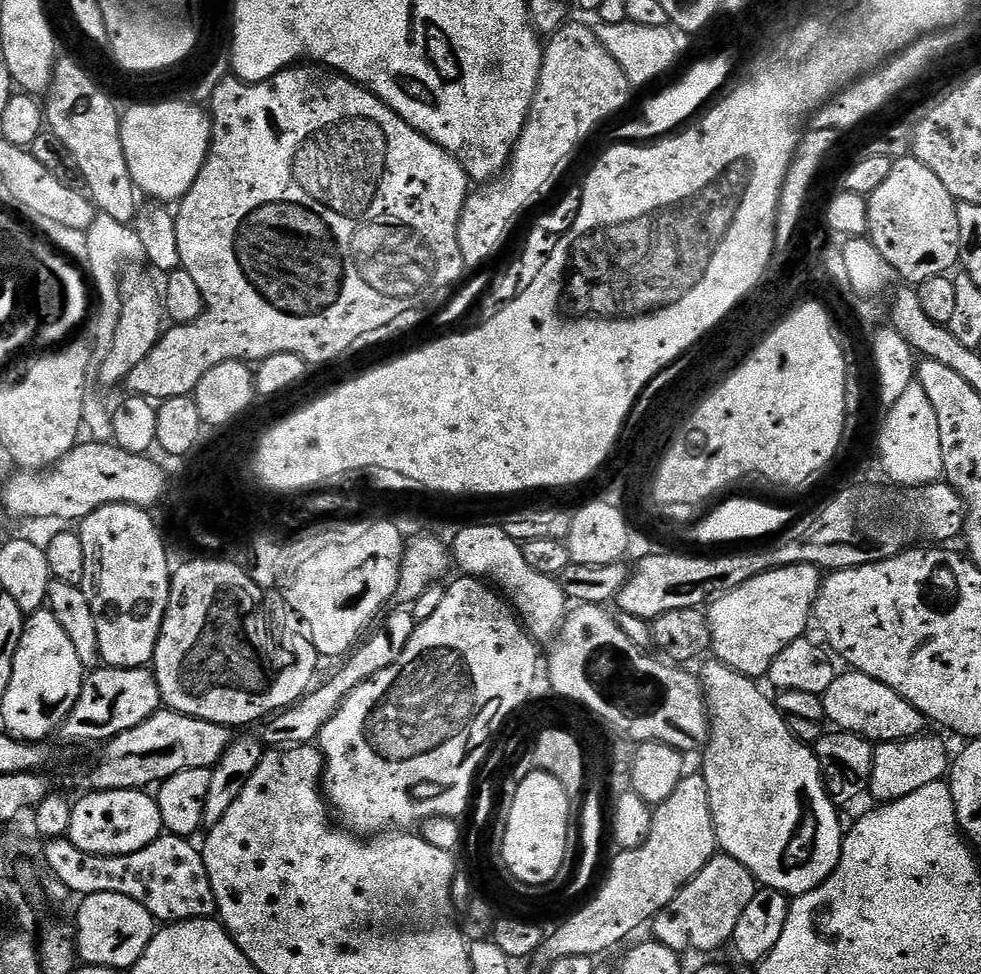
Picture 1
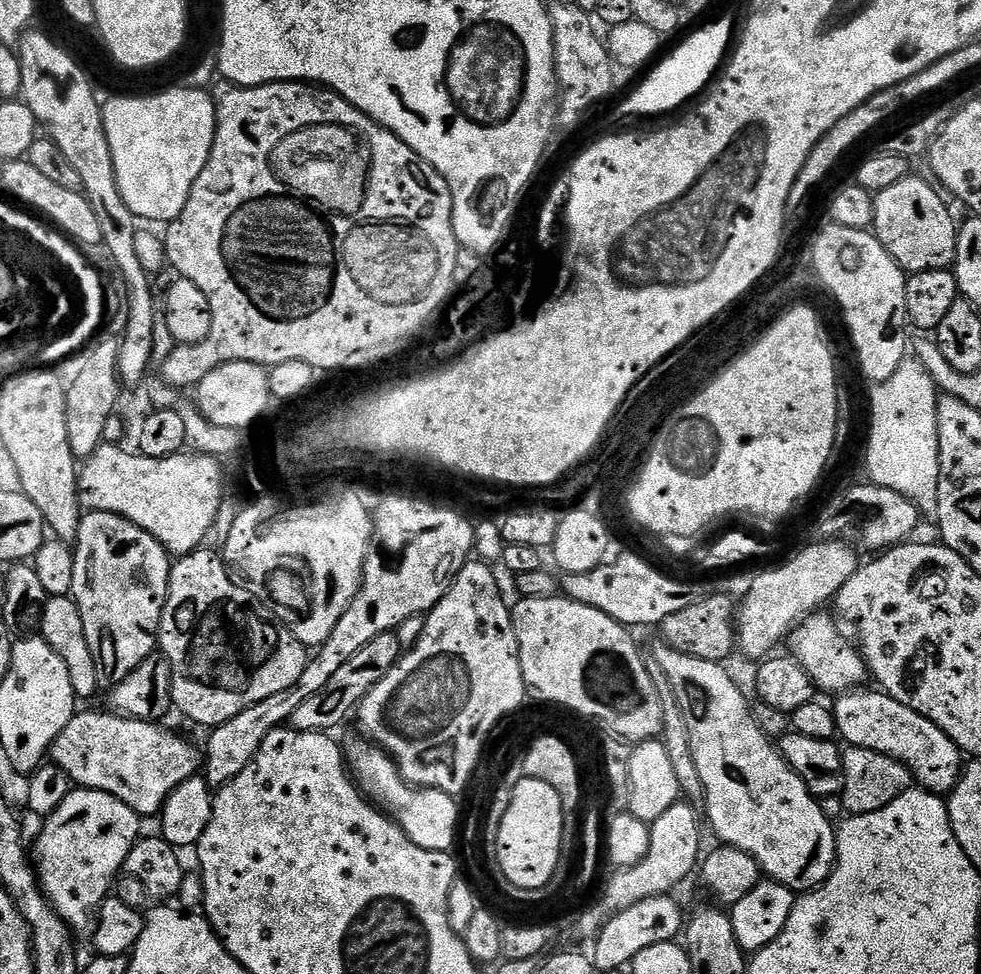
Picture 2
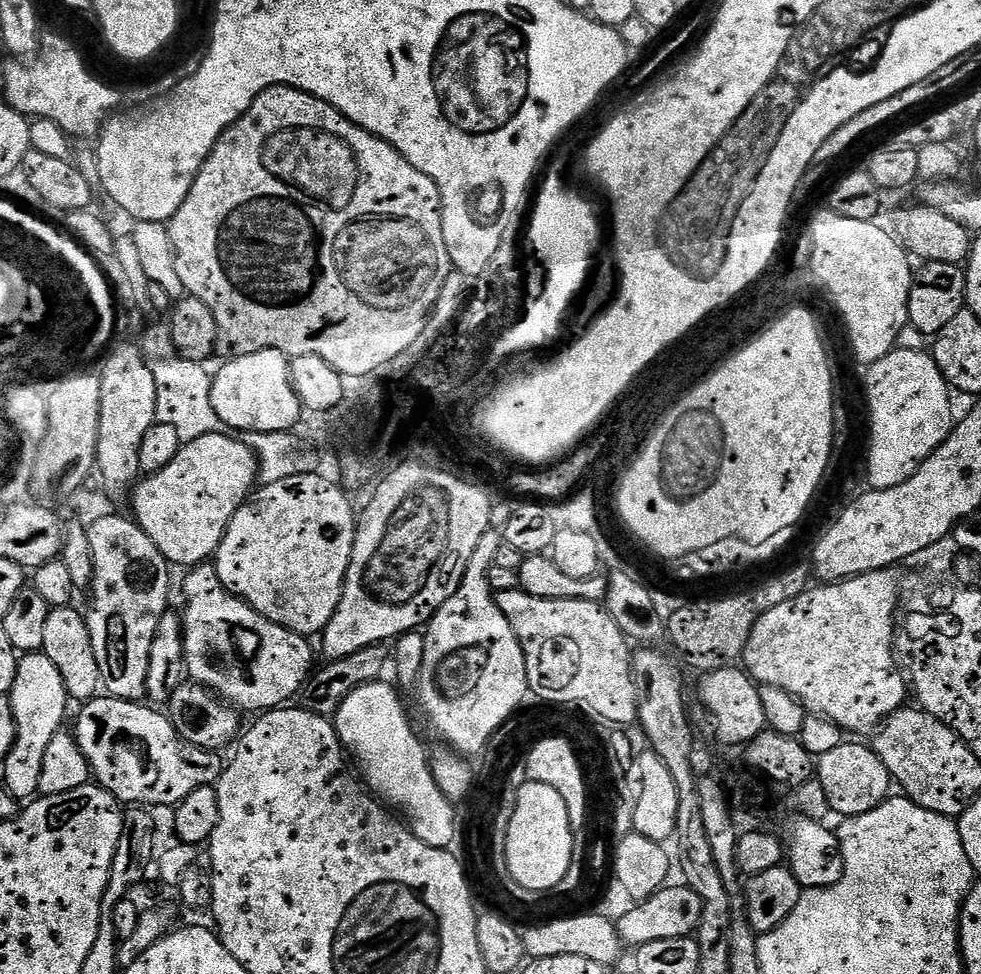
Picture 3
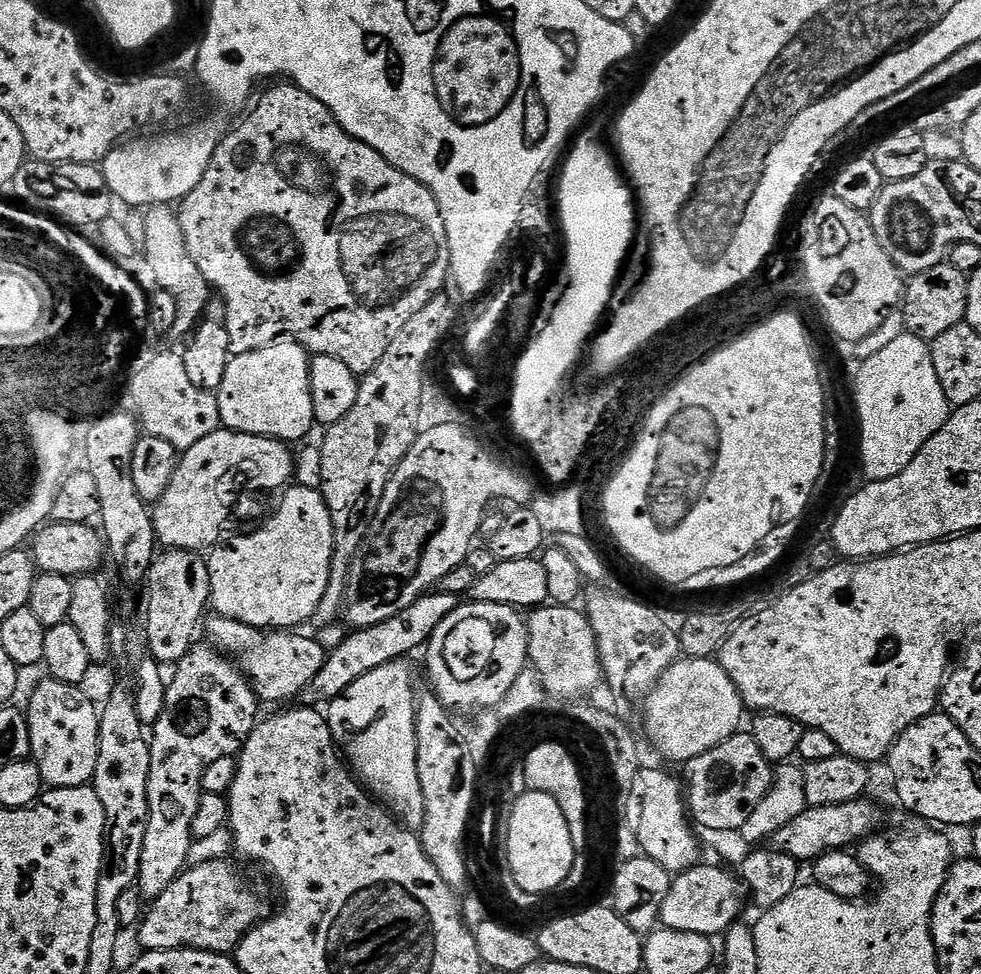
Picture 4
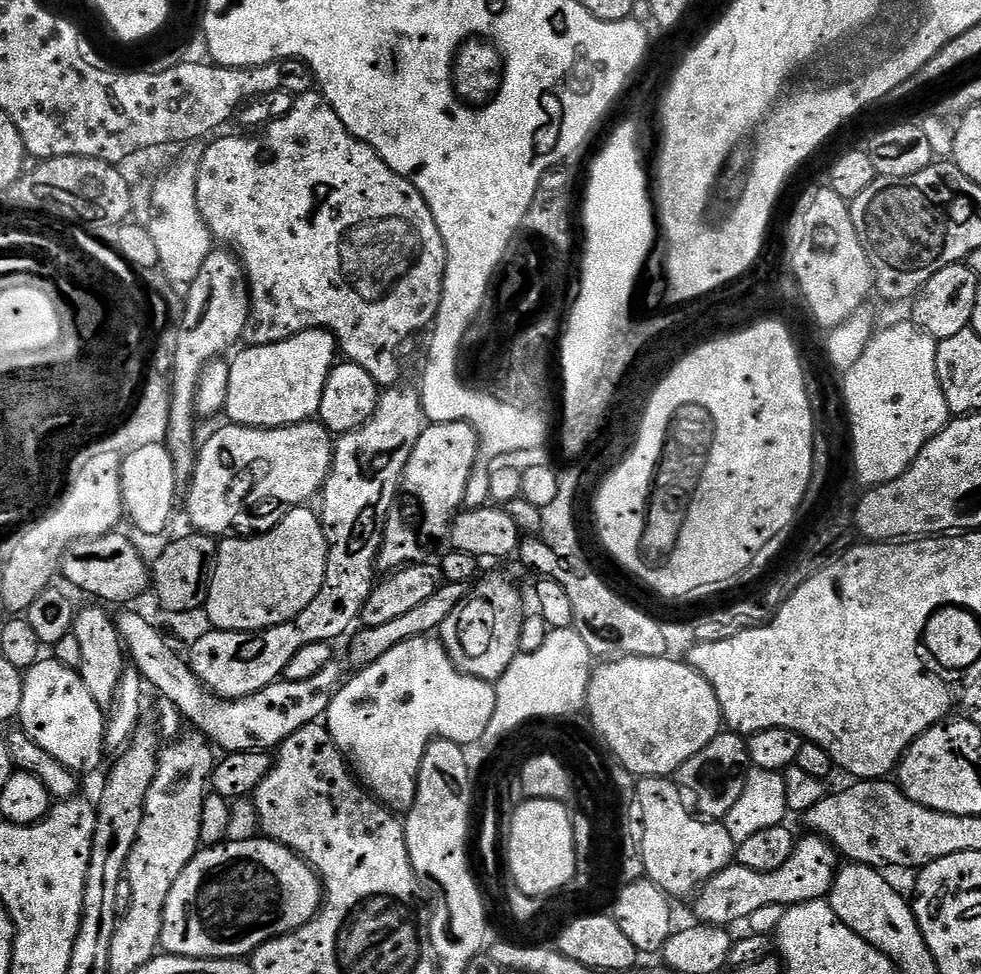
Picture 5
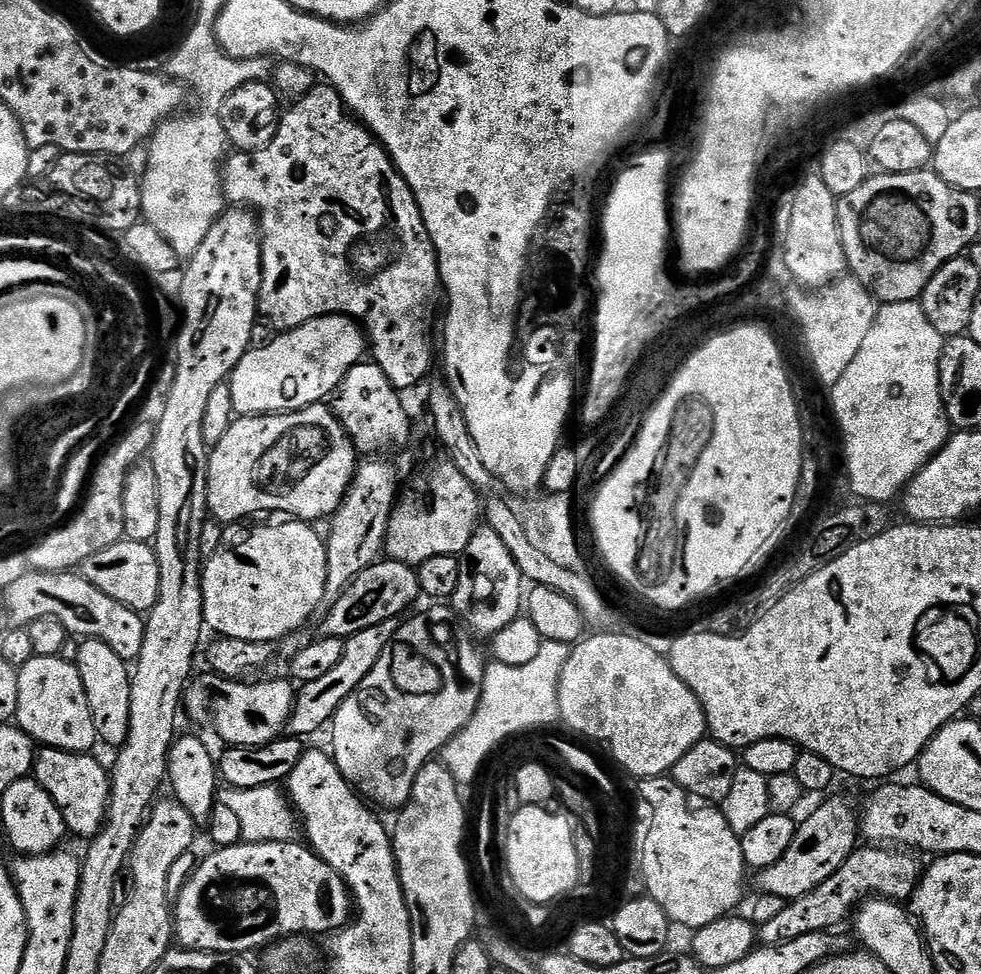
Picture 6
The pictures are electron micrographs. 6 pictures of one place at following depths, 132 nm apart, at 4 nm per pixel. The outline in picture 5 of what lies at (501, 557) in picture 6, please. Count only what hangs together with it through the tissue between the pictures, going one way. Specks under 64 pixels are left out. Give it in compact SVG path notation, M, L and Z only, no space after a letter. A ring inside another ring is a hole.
M488 576L482 580L465 595L450 618L442 622L438 639L458 671L479 680L496 682L520 652L526 611L519 590L510 581L500 576Z

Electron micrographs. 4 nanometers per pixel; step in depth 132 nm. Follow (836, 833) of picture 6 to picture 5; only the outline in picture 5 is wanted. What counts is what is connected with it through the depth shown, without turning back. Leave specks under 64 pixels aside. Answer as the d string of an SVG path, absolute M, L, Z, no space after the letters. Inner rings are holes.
M804 834L804 837L801 835L797 839L796 849L778 870L759 872L733 862L711 876L703 888L695 893L695 919L702 924L733 926L739 920L748 922L764 906L791 906L811 900L823 900L831 890L838 871L836 860L838 861L838 853L831 842L815 834Z

